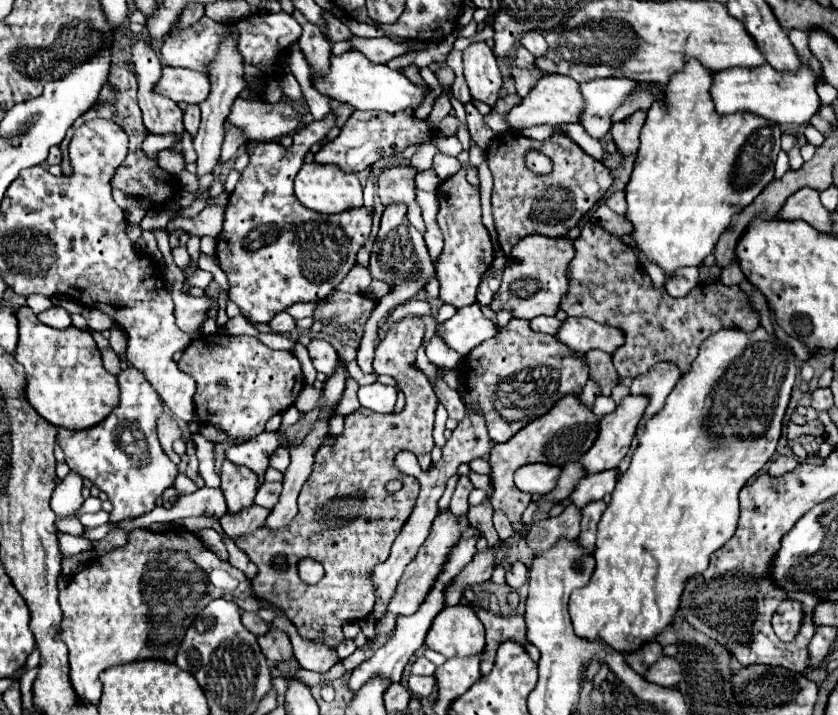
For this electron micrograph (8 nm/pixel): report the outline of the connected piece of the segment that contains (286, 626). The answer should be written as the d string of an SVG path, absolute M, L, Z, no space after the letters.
M278 617L274 619L272 627L276 629L284 629L294 643L294 657L300 663L300 667L313 672L327 672L333 667L340 658L338 657L335 648L330 648L328 645L316 643L316 641L309 641L303 639L296 627L286 619L286 617Z

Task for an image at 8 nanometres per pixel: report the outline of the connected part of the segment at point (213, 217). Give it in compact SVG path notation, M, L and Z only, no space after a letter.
M204 207L198 215L194 217L174 217L172 221L168 221L166 231L174 233L174 231L184 231L188 235L212 235L218 237L220 229L222 229L222 221L224 221L224 207Z

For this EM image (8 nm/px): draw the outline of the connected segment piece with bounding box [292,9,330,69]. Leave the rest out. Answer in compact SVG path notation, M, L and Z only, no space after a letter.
M294 9L294 19L302 25L302 37L298 39L300 49L306 57L306 61L312 61L316 69L328 69L328 53L330 53L330 41L320 31L318 25L310 23L298 9Z

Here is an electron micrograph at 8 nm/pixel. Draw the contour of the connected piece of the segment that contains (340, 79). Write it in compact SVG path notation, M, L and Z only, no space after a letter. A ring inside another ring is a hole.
M350 49L342 55L330 55L330 69L326 75L310 75L310 83L312 87L328 97L328 99L336 99L342 103L352 105L354 109L376 109L376 111L388 111L388 113L396 113L396 111L404 111L404 109L416 109L424 97L430 93L430 89L426 87L416 87L412 85L402 73L386 67L386 65L376 65L370 63L360 51Z

